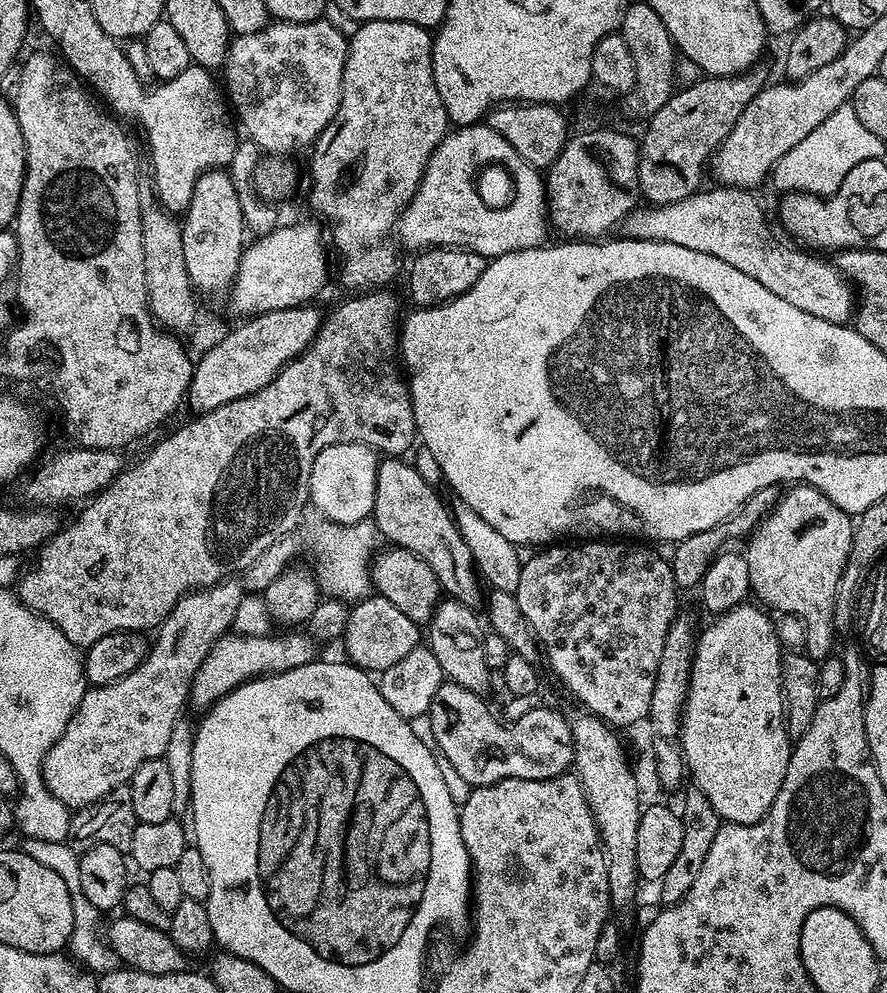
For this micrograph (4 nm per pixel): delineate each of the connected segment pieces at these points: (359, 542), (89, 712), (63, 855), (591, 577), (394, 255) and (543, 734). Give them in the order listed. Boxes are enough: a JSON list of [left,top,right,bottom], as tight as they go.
[[314,519,378,602],[44,579,246,810],[22,839,118,974],[515,538,678,730],[308,21,450,294],[427,682,574,786]]

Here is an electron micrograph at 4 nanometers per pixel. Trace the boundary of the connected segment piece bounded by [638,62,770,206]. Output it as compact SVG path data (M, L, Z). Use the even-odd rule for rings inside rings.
M757 62L737 76L704 76L683 85L684 89L673 91L672 96L653 116L647 117L648 129L644 132L644 141L639 141L640 161L638 162L639 195L644 196L649 205L669 204L701 191L700 179L706 176L711 158L726 134L734 130L734 122L742 118L742 110L769 83L768 68L764 62Z

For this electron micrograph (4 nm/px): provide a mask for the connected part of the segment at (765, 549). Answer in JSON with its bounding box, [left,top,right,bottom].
[743,482,854,662]

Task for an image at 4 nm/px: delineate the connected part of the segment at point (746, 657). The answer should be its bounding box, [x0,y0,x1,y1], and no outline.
[680,602,793,824]

